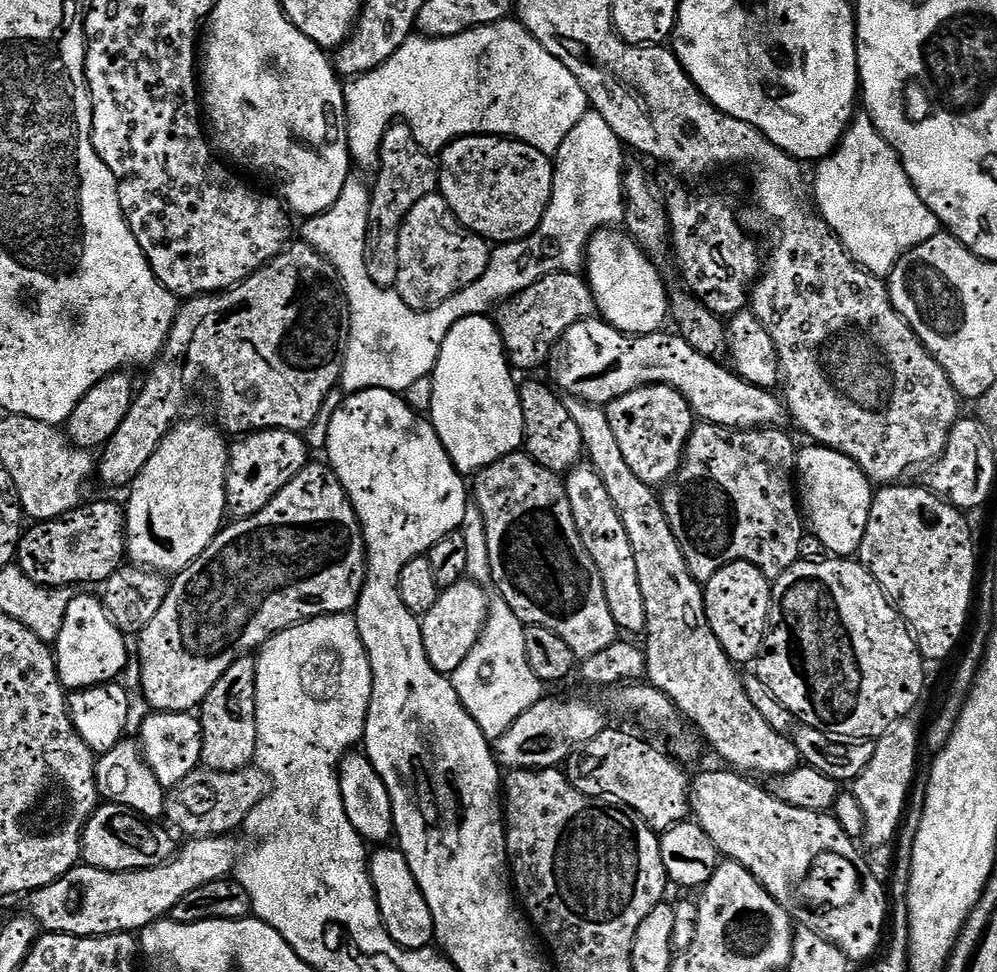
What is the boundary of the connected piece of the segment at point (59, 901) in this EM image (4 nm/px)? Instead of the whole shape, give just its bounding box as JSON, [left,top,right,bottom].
[27,842,218,936]

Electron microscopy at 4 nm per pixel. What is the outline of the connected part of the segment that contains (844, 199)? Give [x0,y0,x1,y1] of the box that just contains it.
[815,114,941,278]

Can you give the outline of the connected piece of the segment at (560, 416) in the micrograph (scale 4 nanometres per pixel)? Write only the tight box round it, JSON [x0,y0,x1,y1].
[519,378,584,474]

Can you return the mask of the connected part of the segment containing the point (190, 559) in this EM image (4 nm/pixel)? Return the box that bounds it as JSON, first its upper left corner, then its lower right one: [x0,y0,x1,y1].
[126,419,230,574]

